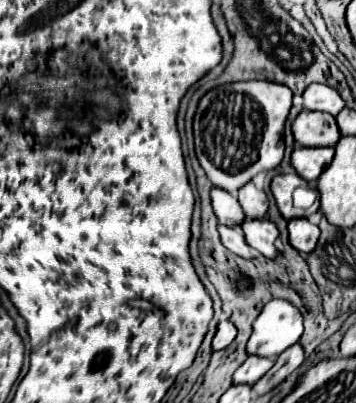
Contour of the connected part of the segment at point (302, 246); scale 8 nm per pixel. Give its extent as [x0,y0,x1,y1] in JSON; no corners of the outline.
[288,217,320,255]

